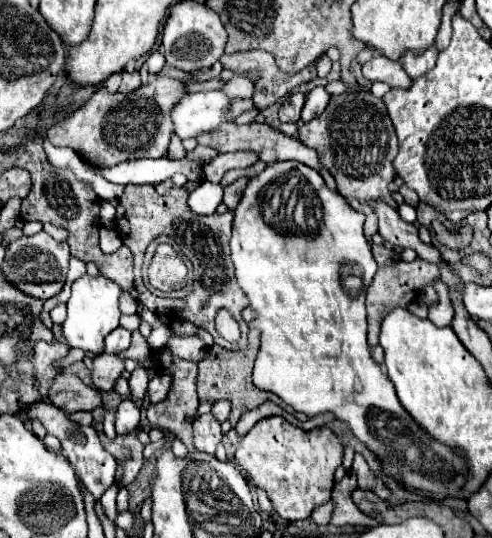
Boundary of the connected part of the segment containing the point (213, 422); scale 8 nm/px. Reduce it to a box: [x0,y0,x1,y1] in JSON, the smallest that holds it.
[194,412,222,454]

